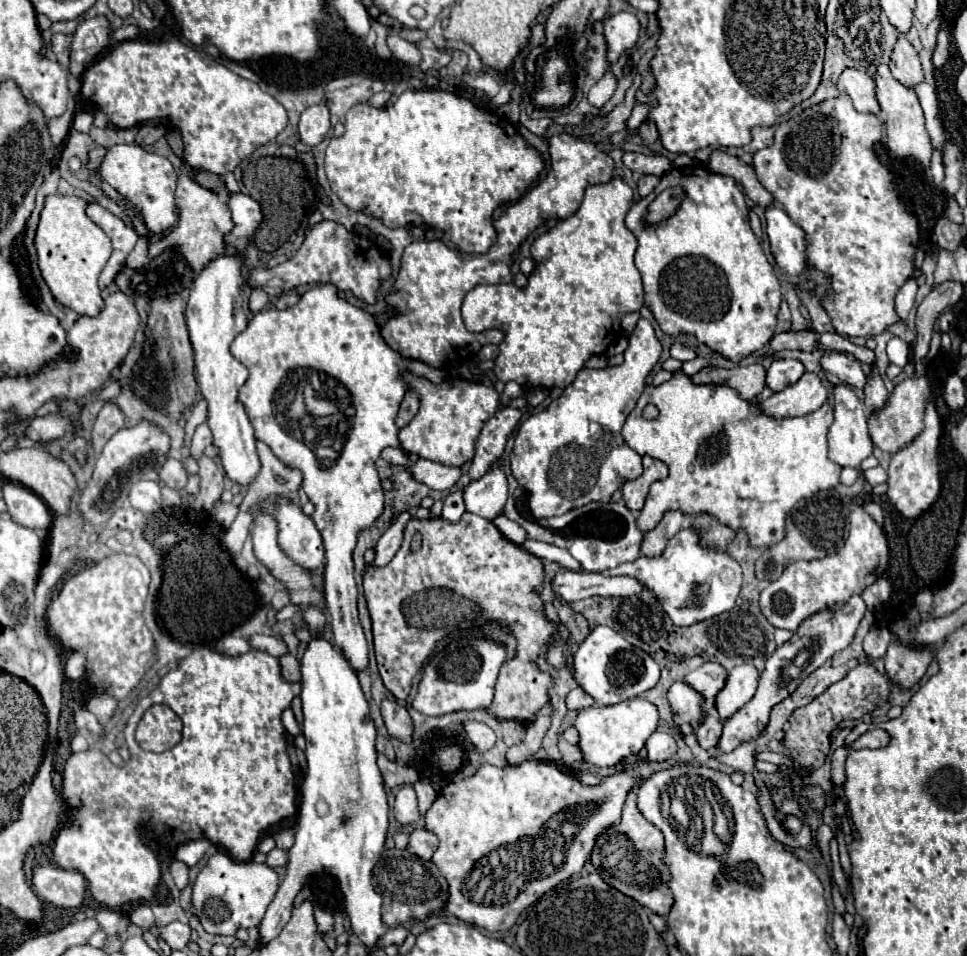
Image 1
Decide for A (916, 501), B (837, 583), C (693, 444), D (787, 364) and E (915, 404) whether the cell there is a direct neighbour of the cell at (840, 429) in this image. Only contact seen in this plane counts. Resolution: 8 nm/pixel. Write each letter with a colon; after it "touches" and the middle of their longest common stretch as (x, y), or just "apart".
A: apart
B: apart
C: touches (827, 442)
D: apart
E: touches (869, 433)

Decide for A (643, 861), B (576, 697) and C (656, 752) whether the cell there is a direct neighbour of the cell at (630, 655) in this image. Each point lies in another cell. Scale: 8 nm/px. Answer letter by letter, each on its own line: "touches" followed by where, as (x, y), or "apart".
A: apart
B: touches (588, 694)
C: apart

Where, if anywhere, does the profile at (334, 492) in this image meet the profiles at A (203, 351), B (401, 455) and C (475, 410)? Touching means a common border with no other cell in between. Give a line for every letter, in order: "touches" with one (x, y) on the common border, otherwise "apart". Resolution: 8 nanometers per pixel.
A: touches (245, 380)
B: touches (388, 446)
C: touches (422, 377)

